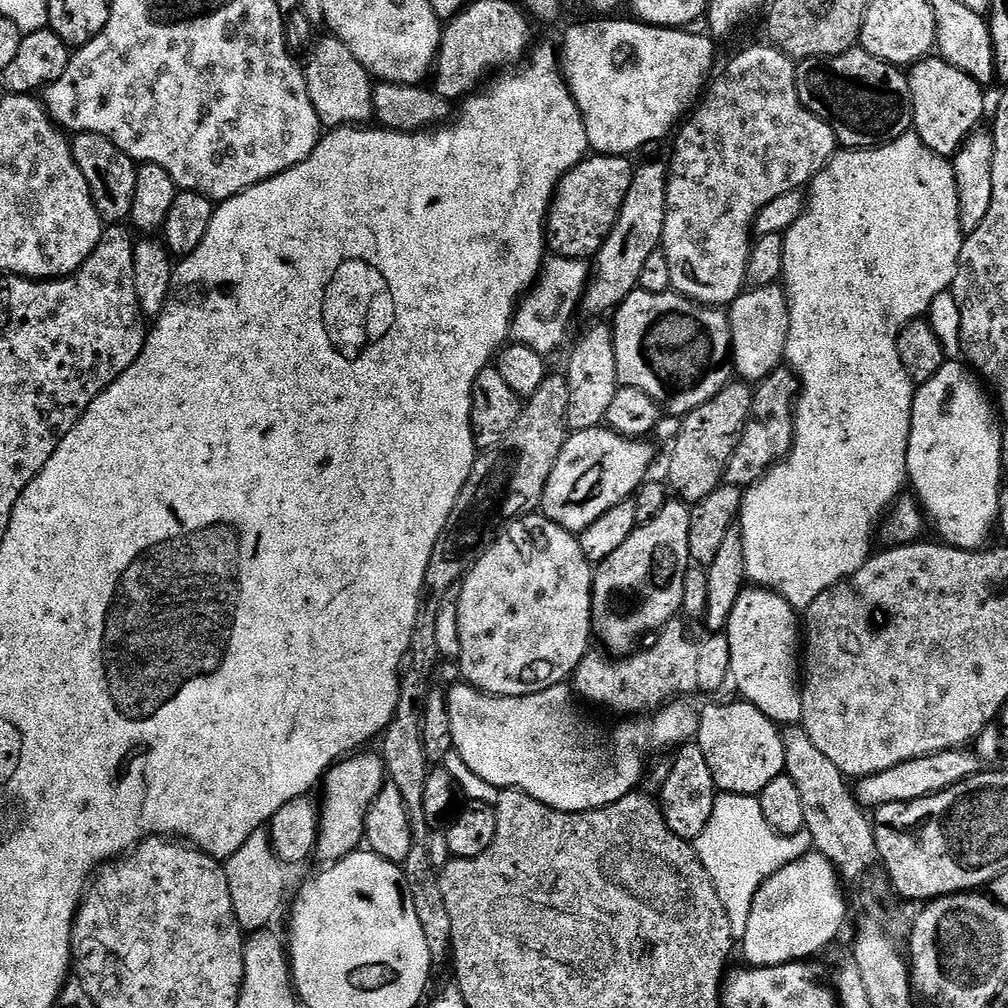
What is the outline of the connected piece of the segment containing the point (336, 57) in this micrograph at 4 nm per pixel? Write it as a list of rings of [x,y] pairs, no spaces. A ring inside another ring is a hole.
[[[335,38],[327,39],[320,45],[317,43],[311,49],[312,57],[309,58],[308,64],[306,63],[310,102],[314,102],[314,110],[325,129],[367,125],[374,116],[372,111],[373,77],[368,75],[362,62],[358,62],[358,58],[350,54],[350,50],[342,41]]]

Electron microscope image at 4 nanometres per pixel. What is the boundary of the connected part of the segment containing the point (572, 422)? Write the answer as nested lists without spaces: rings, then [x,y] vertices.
[[[596,322],[593,328],[584,332],[584,337],[572,348],[568,356],[566,375],[570,386],[570,406],[568,407],[568,426],[572,432],[581,432],[587,428],[601,427],[607,421],[610,402],[614,402],[614,394],[621,387],[616,369],[614,354],[614,338],[612,329],[604,322]]]

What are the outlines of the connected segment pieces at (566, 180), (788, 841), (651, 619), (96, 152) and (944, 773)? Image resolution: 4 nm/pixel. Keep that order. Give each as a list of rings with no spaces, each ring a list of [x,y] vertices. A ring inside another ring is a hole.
[[[592,154],[560,179],[548,205],[546,221],[546,248],[552,256],[575,260],[595,257],[620,217],[622,202],[626,202],[626,190],[630,190],[634,171],[632,162],[626,156]]]
[[[720,794],[716,797],[713,816],[700,837],[694,841],[694,847],[706,874],[722,898],[722,906],[730,918],[732,935],[742,938],[746,934],[746,922],[750,922],[750,906],[754,894],[782,866],[802,858],[813,851],[810,834],[800,831],[789,836],[780,836],[766,822],[762,806],[755,796],[729,796]]]
[[[679,498],[669,499],[652,521],[635,528],[630,538],[595,569],[592,630],[605,653],[616,658],[628,656],[643,636],[659,633],[663,624],[681,611],[684,573],[690,564],[691,521],[692,508]]]
[[[81,132],[70,140],[74,162],[78,162],[78,170],[82,170],[82,178],[86,178],[86,186],[90,186],[90,194],[94,198],[94,206],[105,225],[116,226],[127,221],[134,206],[134,184],[136,182],[137,161],[131,160],[114,142],[105,136],[93,132]]]
[[[949,750],[923,756],[910,762],[902,762],[890,770],[882,770],[873,776],[861,776],[855,781],[855,800],[864,810],[875,810],[894,802],[910,802],[935,792],[946,790],[981,771],[982,764],[971,751]]]

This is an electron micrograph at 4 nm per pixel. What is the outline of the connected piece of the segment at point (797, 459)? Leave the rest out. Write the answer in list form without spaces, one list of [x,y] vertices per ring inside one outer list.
[[[910,130],[902,138],[881,144],[879,148],[840,150],[828,161],[822,171],[813,178],[806,188],[804,213],[784,233],[784,275],[783,287],[788,293],[790,310],[790,334],[786,342],[784,359],[787,367],[796,373],[800,382],[800,394],[794,405],[796,436],[792,439],[792,449],[780,463],[769,468],[757,484],[744,492],[744,504],[740,507],[738,525],[741,528],[742,550],[745,551],[745,574],[757,588],[767,588],[777,592],[790,606],[797,610],[807,610],[826,590],[838,582],[853,576],[869,556],[873,555],[872,535],[877,535],[878,525],[886,513],[896,503],[908,484],[908,443],[912,429],[912,401],[914,381],[908,377],[898,358],[898,338],[900,329],[909,322],[925,315],[924,311],[951,289],[958,262],[962,254],[965,233],[960,226],[958,214],[958,190],[956,189],[956,169],[945,157],[930,150],[920,141],[915,131]]]

